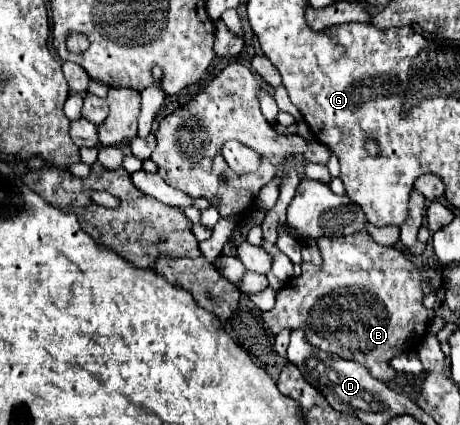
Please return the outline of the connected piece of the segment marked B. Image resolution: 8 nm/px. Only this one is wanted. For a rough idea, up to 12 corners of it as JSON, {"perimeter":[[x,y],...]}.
{"perimeter":[[368,232],[322,238],[324,268],[276,294],[262,322],[358,362],[422,344],[422,276]]}

